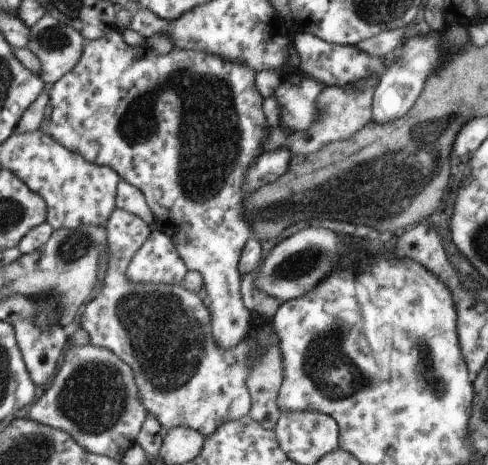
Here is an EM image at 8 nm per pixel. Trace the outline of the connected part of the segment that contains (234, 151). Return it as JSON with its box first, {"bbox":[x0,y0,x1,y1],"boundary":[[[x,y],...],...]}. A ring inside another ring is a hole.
{"bbox":[46,31,266,349],"boundary":[[[112,31],[101,39],[86,42],[84,53],[77,67],[61,80],[51,83],[50,87],[52,90],[48,92],[46,100],[52,106],[52,115],[46,131],[61,145],[66,146],[74,153],[80,153],[90,163],[114,169],[121,179],[128,181],[130,185],[134,185],[136,189],[140,189],[144,193],[148,207],[152,209],[154,217],[160,222],[158,228],[161,233],[164,233],[172,241],[188,270],[198,271],[202,274],[208,295],[206,303],[208,311],[210,311],[210,333],[214,337],[216,345],[222,349],[238,347],[246,339],[252,322],[250,312],[241,299],[242,280],[238,271],[242,251],[249,238],[253,237],[250,221],[246,221],[246,217],[244,217],[244,199],[248,199],[248,195],[242,193],[242,185],[244,185],[248,165],[252,165],[252,161],[256,157],[263,155],[262,143],[266,139],[266,117],[262,111],[264,98],[256,88],[255,72],[240,61],[226,61],[218,55],[212,55],[212,53],[200,51],[200,49],[174,49],[166,55],[156,55],[154,51],[150,51],[150,47],[147,45],[142,45],[142,48],[136,50],[124,42],[119,31]]]}

